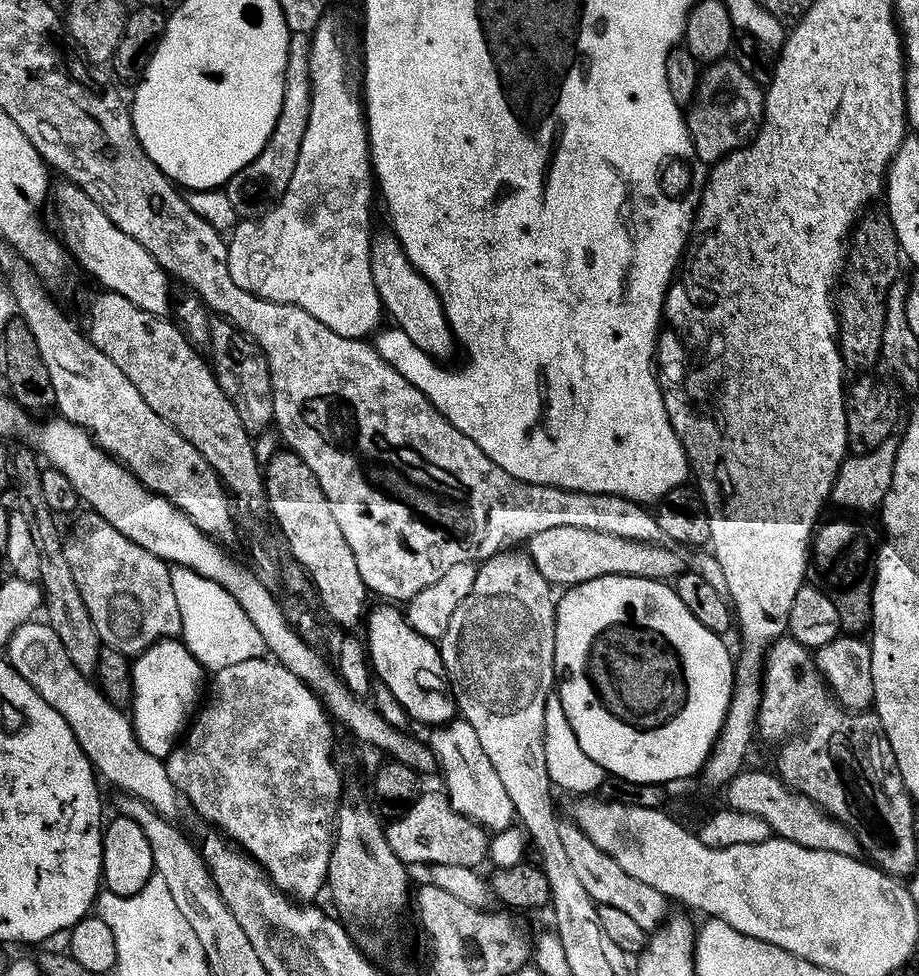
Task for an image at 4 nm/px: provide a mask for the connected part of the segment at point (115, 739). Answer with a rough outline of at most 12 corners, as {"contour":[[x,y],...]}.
{"contour":[[47,622],[6,659],[46,698],[103,779],[176,818],[167,763],[70,662]]}

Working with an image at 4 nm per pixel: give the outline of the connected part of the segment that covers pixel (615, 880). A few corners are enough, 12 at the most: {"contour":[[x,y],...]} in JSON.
{"contour":[[577,824],[562,847],[597,905],[644,934],[670,912],[668,897],[626,874]]}

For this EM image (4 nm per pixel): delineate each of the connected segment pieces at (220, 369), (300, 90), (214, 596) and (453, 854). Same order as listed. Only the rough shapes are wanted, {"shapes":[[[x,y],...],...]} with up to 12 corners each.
{"shapes":[[[229,320],[208,321],[218,386],[249,436],[273,427],[264,352]],[[309,33],[289,35],[282,110],[226,185],[260,219],[290,186],[310,122]],[[172,568],[180,636],[205,670],[264,656],[218,582]],[[425,791],[384,833],[403,864],[488,860],[489,833],[443,791]]]}

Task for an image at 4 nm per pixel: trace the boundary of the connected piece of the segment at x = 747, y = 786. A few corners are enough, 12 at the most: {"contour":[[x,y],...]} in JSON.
{"contour":[[742,770],[727,807],[756,815],[781,840],[856,856],[842,822],[775,771]]}

